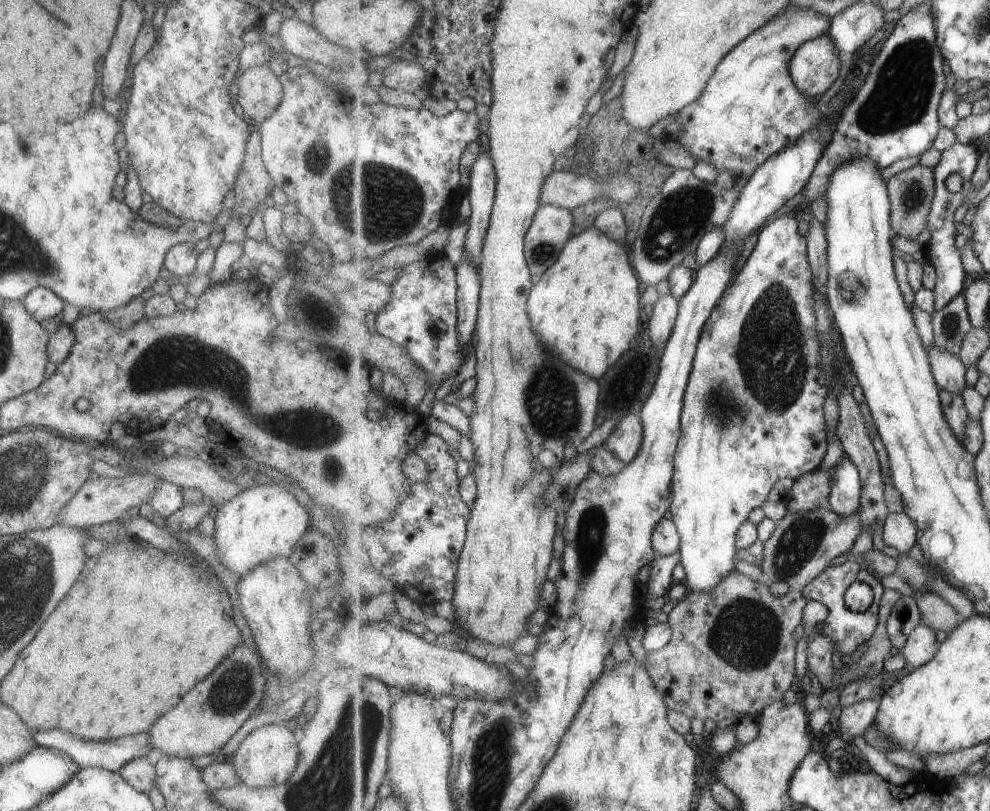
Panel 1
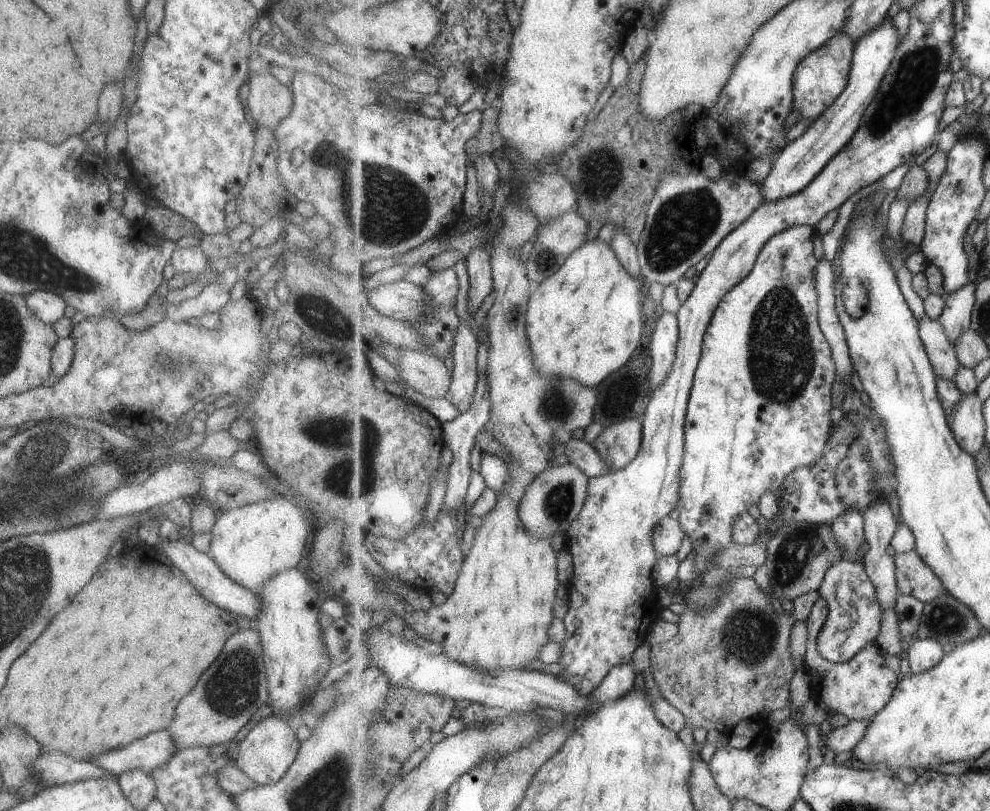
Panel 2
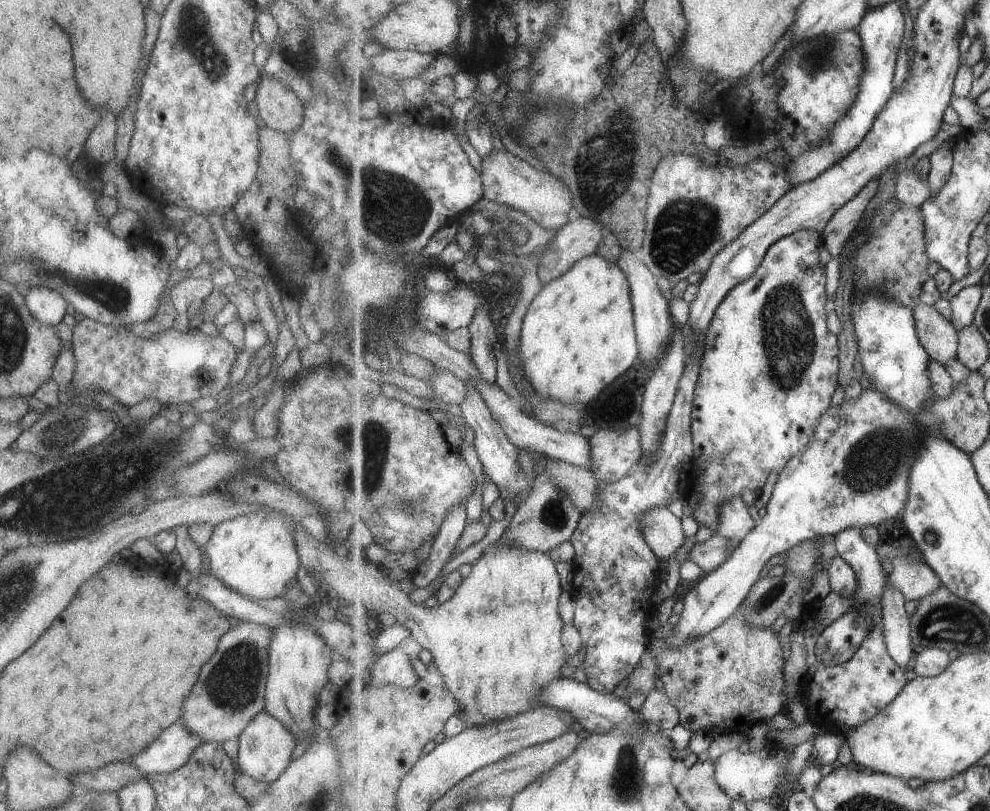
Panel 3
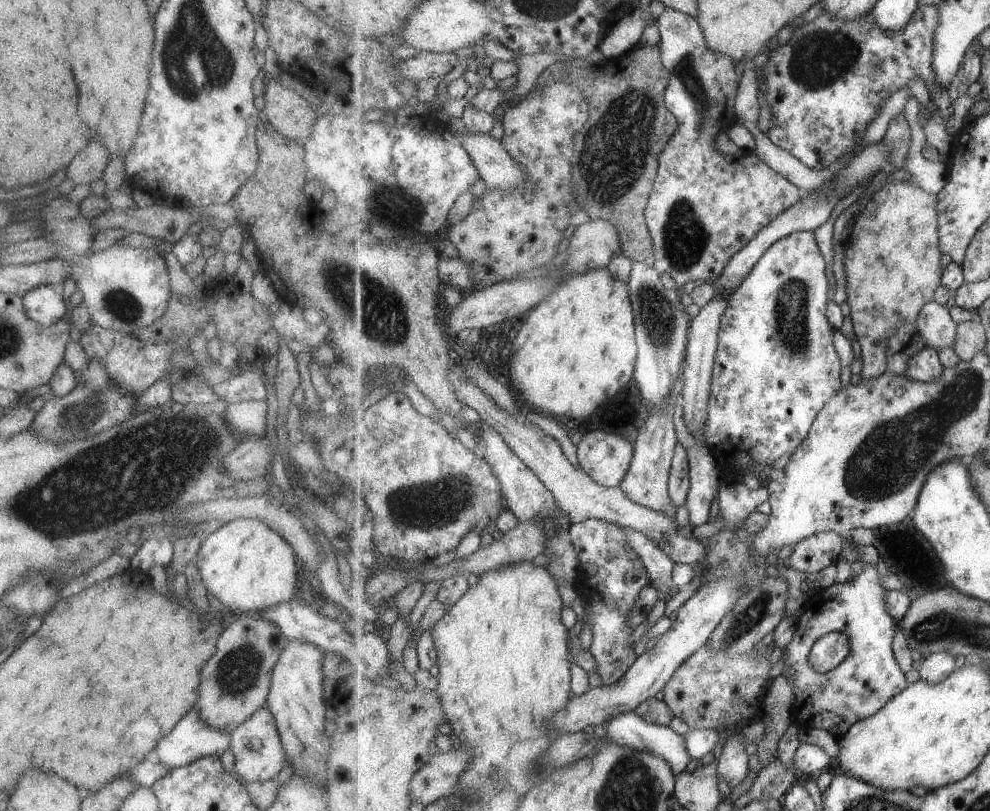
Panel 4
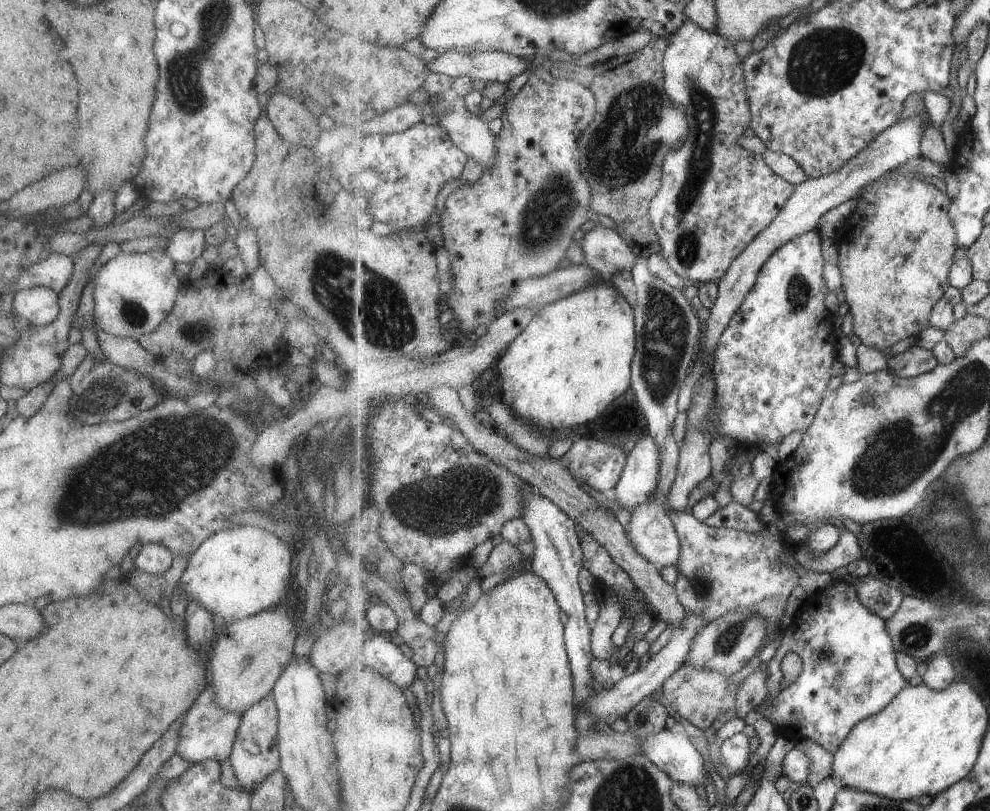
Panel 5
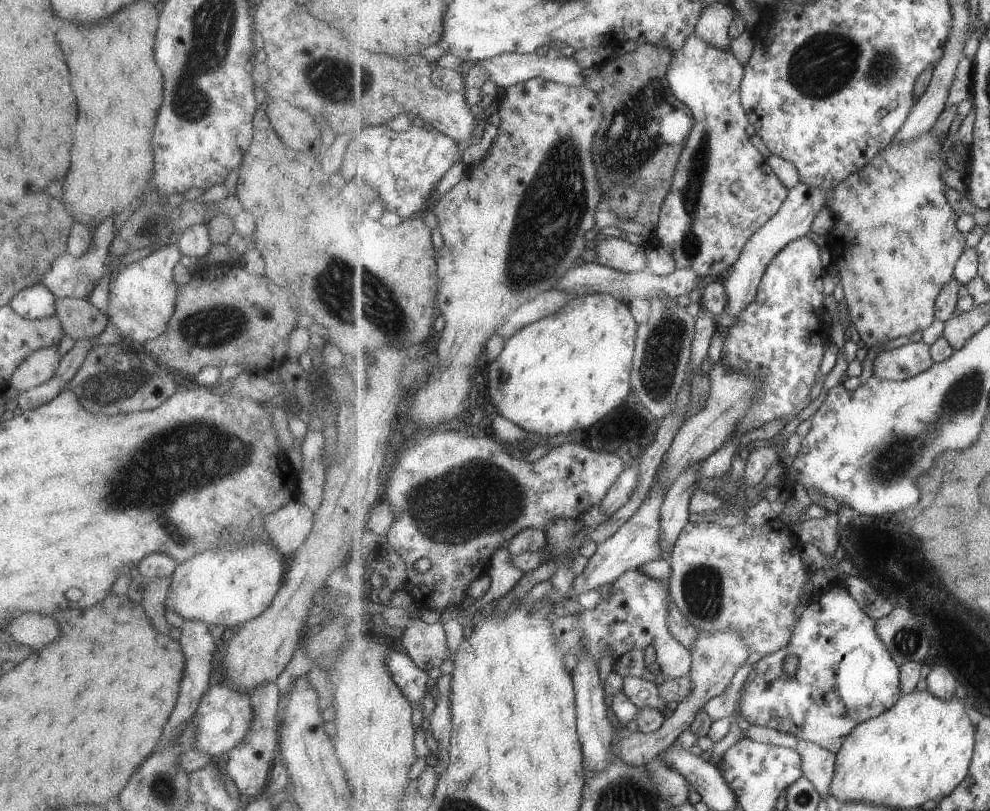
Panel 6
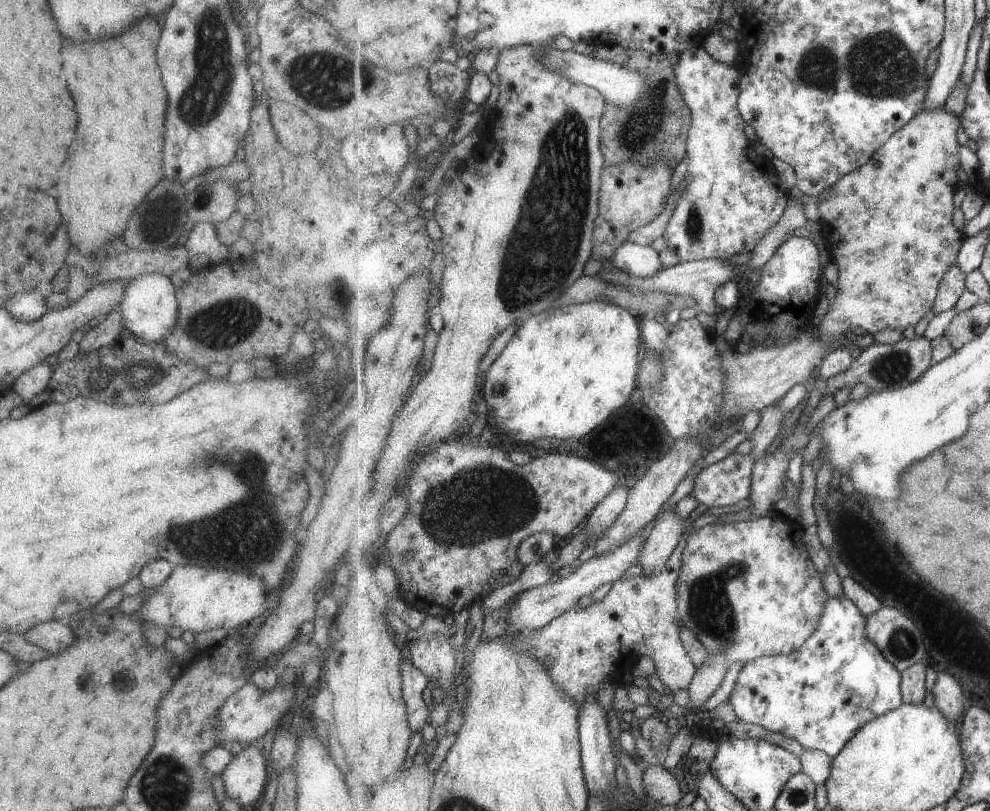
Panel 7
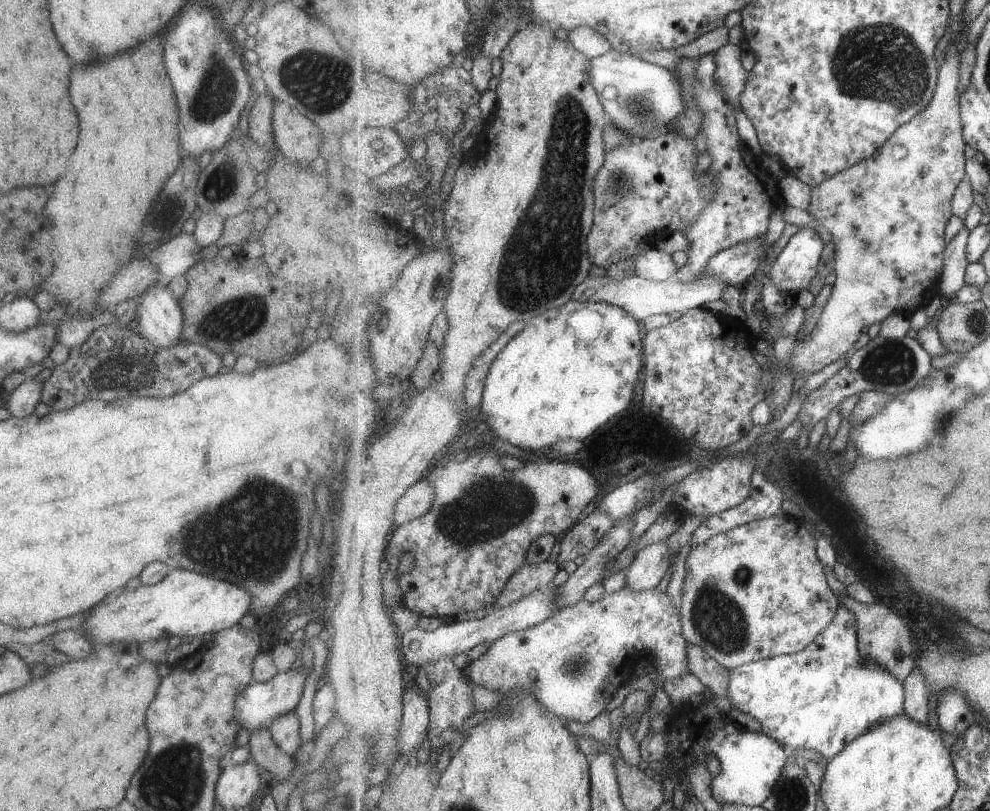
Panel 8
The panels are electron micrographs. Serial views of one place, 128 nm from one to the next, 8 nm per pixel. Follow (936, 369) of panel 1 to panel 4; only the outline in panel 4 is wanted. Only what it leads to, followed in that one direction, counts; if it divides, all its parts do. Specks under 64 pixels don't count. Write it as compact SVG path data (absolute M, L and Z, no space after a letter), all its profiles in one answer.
M935 300L921 309L916 326L927 346L939 352L945 347L951 347L958 333L958 323L953 320L950 308Z

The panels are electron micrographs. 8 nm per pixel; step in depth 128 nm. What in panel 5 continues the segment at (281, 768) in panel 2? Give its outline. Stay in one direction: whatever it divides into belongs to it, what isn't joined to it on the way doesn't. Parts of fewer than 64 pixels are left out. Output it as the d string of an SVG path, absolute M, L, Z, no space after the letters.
M270 695L261 698L249 706L242 714L242 724L237 730L233 742L229 764L237 777L238 787L247 792L255 789L269 774L279 769L279 754L277 751L277 712L273 698Z

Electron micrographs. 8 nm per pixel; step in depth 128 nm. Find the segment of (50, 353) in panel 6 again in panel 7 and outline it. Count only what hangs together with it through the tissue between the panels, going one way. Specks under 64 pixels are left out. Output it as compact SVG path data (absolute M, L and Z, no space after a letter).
M45 361L40 362L21 373L11 388L21 397L23 404L28 404L35 394L49 390L48 382L52 373L53 367L48 366Z

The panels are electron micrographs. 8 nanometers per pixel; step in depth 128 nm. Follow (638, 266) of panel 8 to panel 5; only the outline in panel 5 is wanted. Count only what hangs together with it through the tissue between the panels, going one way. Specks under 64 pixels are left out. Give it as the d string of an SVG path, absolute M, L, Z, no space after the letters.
M598 223L585 232L579 246L584 254L583 264L599 272L601 277L610 276L617 270L632 272L635 264L641 261L619 230Z

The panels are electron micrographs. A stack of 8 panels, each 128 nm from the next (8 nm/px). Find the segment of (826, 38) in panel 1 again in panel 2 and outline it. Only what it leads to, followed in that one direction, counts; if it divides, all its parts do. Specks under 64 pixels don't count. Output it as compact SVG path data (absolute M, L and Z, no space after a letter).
M841 32L801 61L794 78L793 106L799 112L798 119L810 120L812 124L840 97L852 72L855 48L854 40Z

